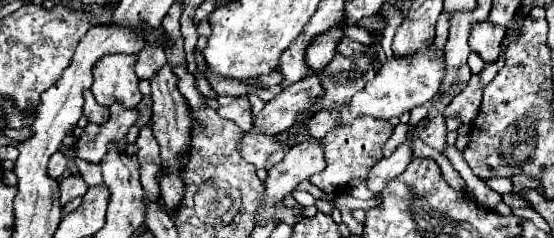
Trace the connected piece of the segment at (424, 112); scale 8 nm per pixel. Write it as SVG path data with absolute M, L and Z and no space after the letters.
M436 94L428 102L411 110L409 123L412 126L416 126L420 120L424 119L428 115L428 112L432 107L432 102L434 102L434 98L436 98L436 96L438 95Z

